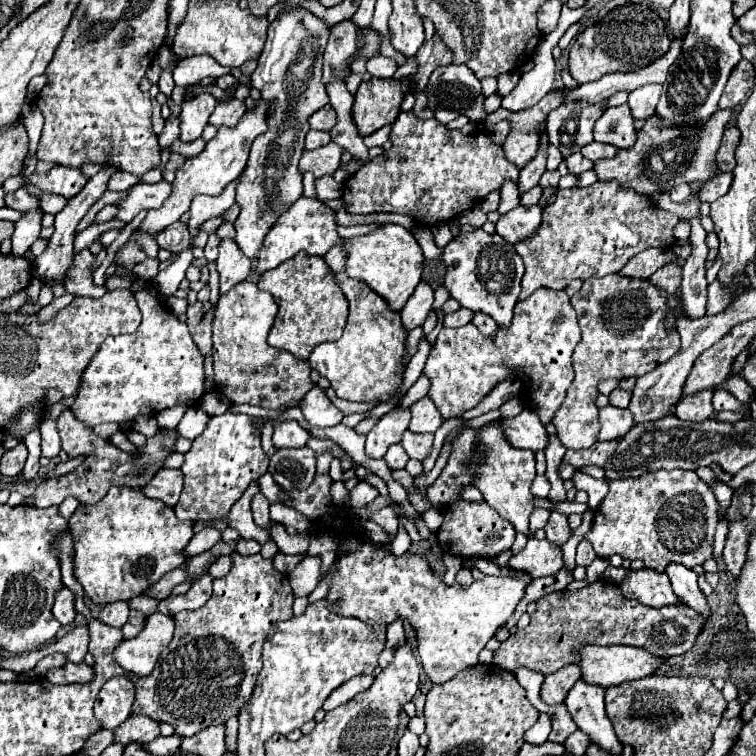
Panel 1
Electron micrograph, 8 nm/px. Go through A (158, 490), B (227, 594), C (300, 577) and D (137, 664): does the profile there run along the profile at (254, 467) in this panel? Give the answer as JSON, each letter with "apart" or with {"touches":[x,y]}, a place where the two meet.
{"A":{"touches":[182,487]},"B":"apart","C":"apart","D":"apart"}

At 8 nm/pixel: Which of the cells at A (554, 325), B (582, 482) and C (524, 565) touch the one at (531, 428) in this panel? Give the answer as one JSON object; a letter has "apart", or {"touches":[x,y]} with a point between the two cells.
{"A":{"touches":[537,414]},"B":"apart","C":"apart"}

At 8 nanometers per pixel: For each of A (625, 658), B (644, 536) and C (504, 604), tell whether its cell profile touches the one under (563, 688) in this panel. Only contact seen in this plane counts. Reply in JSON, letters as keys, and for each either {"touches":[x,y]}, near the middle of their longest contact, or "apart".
{"A":{"touches":[579,669]},"B":"apart","C":"apart"}

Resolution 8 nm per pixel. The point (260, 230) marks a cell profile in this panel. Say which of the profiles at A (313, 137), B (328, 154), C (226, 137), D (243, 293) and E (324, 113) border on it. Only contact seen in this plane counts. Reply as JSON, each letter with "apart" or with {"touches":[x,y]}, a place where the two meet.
{"A":{"touches":[304,139]},"B":{"touches":[298,163]},"C":{"touches":[258,135]},"D":"apart","E":{"touches":[313,113]}}

